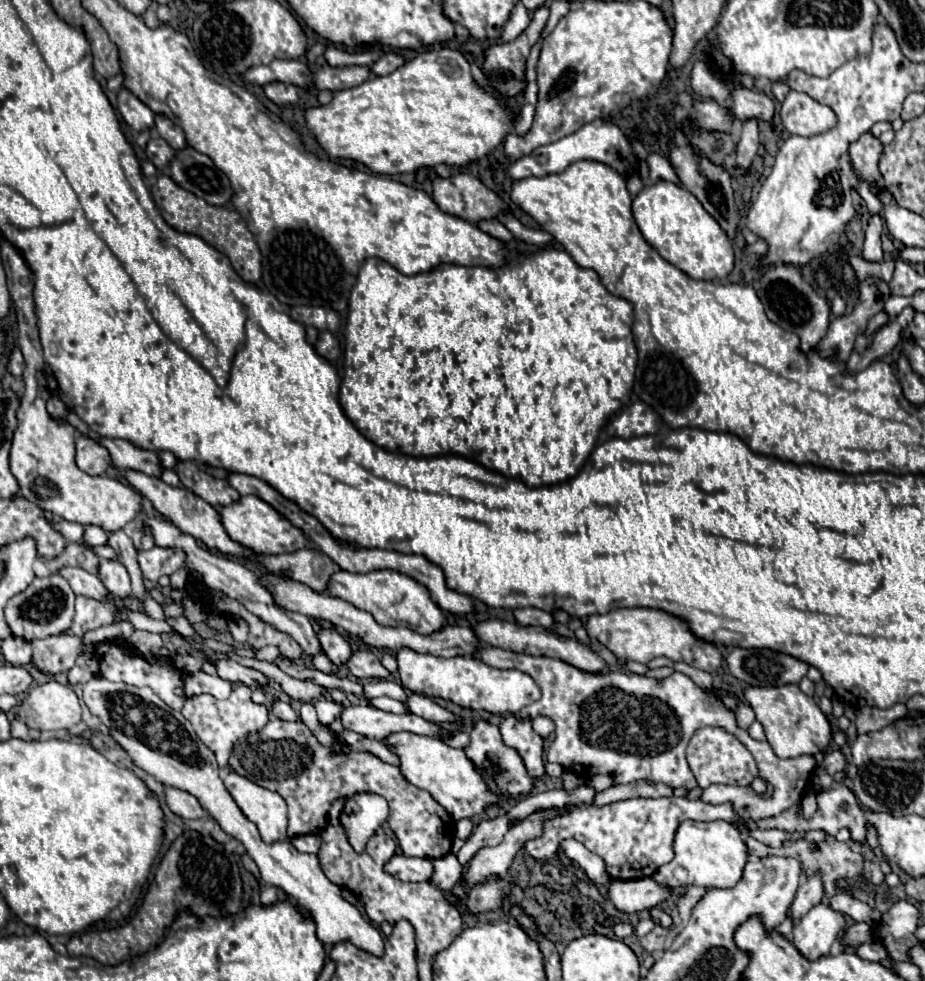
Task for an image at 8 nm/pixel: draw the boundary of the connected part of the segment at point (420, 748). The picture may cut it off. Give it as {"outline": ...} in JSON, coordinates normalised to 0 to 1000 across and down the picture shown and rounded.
{"outline":[[[428,746],[415,754],[417,762],[426,767],[432,775],[432,789],[454,805],[461,805],[491,836],[510,834],[519,830],[525,822],[541,818],[534,809],[528,807],[523,795],[512,785],[510,777],[504,773],[502,765],[489,762],[476,752],[454,750],[445,746]]]}

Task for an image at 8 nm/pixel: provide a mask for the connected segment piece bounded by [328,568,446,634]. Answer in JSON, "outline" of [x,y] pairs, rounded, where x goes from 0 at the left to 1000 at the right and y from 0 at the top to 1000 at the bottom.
{"outline":[[[419,579],[398,583],[398,585],[378,585],[365,581],[357,587],[355,603],[363,610],[383,616],[389,622],[400,624],[404,632],[413,638],[441,638],[454,646],[467,646],[482,636],[480,624],[465,612],[465,606],[456,595],[452,595],[443,587],[424,583]]]}

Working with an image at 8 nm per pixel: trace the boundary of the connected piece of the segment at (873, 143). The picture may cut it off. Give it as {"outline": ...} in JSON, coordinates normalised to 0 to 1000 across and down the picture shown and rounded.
{"outline":[[[934,137],[928,145],[923,145],[919,149],[919,161],[921,161],[923,173],[936,186],[951,183],[951,175],[949,175],[949,161],[951,161],[951,157],[954,157],[951,143],[943,141],[941,137]]]}

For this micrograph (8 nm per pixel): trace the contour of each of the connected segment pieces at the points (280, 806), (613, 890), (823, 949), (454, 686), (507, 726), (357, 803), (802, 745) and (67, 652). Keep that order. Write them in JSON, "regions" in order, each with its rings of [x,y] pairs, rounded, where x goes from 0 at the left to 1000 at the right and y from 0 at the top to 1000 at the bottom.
{"regions":[[[[246,785],[242,791],[242,801],[264,828],[268,836],[272,836],[285,858],[298,858],[298,856],[311,856],[309,852],[309,818],[303,809],[292,807],[288,803],[281,803],[279,799],[270,797],[268,793],[259,791],[257,787]]],[[[692,895],[692,897],[659,897],[657,903],[657,915],[670,930],[692,930],[703,928],[709,922],[718,919],[724,913],[724,907],[720,903],[709,901],[705,895]]],[[[886,919],[858,942],[858,964],[874,979],[882,979],[897,970],[906,950],[915,944],[912,932],[904,930],[897,922]]],[[[435,661],[428,673],[435,699],[463,712],[480,712],[495,720],[510,724],[525,724],[532,728],[560,726],[566,720],[584,714],[582,697],[569,685],[562,683],[536,683],[515,671],[502,671],[502,669],[478,671],[467,667],[452,667],[443,661]]],[[[551,728],[541,734],[541,748],[545,758],[556,760],[560,765],[573,791],[588,791],[588,754],[577,746],[575,734],[564,734],[558,728]]],[[[385,807],[374,813],[368,838],[374,844],[376,856],[385,869],[391,869],[398,854],[419,834],[419,818],[400,807]]],[[[861,697],[822,701],[806,699],[804,714],[813,720],[817,734],[826,740],[830,758],[839,767],[841,773],[858,773],[867,769],[884,769],[891,767],[899,752],[899,740],[880,716],[880,712],[871,709]]],[[[76,646],[37,652],[35,663],[37,663],[37,673],[41,683],[50,687],[63,687],[76,683],[84,669],[102,667],[104,656],[91,659],[89,652],[91,652],[89,648],[76,648]]]]}

